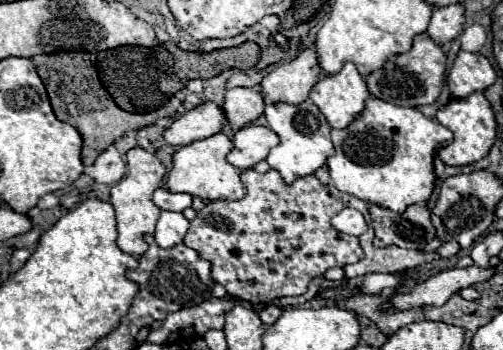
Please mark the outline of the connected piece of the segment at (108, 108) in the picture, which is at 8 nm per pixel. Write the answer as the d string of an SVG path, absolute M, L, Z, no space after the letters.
M59 51L59 53L51 53L51 55L35 55L31 61L47 87L51 107L53 107L55 115L59 117L59 121L73 125L81 133L83 165L93 165L93 161L99 157L99 153L103 153L115 139L123 137L127 133L127 129L135 131L135 129L153 125L157 119L173 117L177 113L177 107L181 105L181 101L171 97L165 107L161 107L153 113L127 113L123 109L119 109L99 81L99 75L95 69L95 55L87 53L87 51Z

